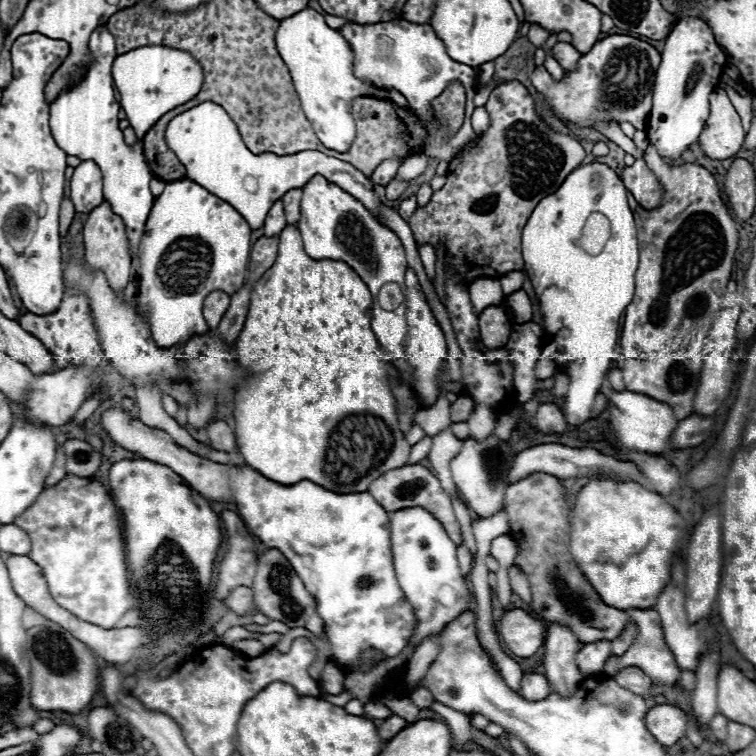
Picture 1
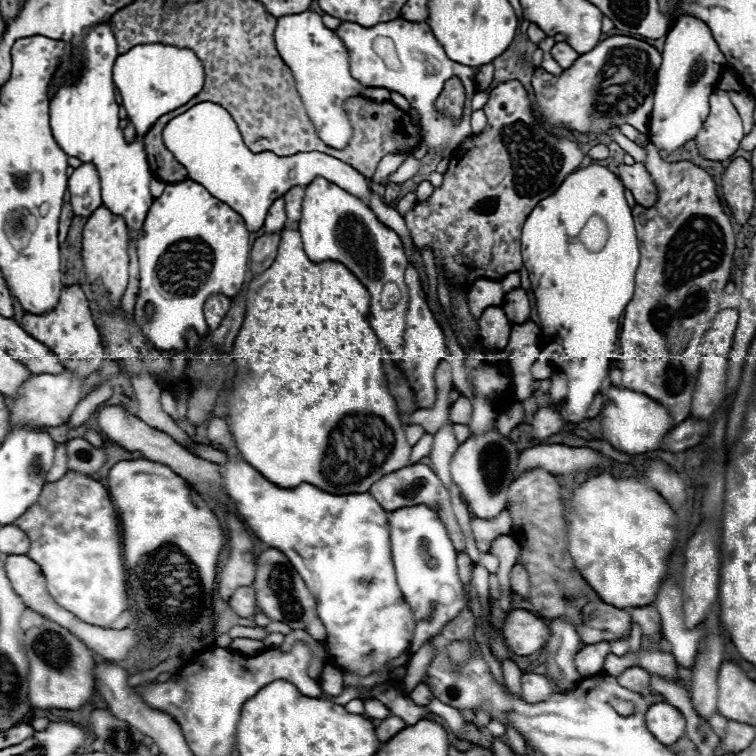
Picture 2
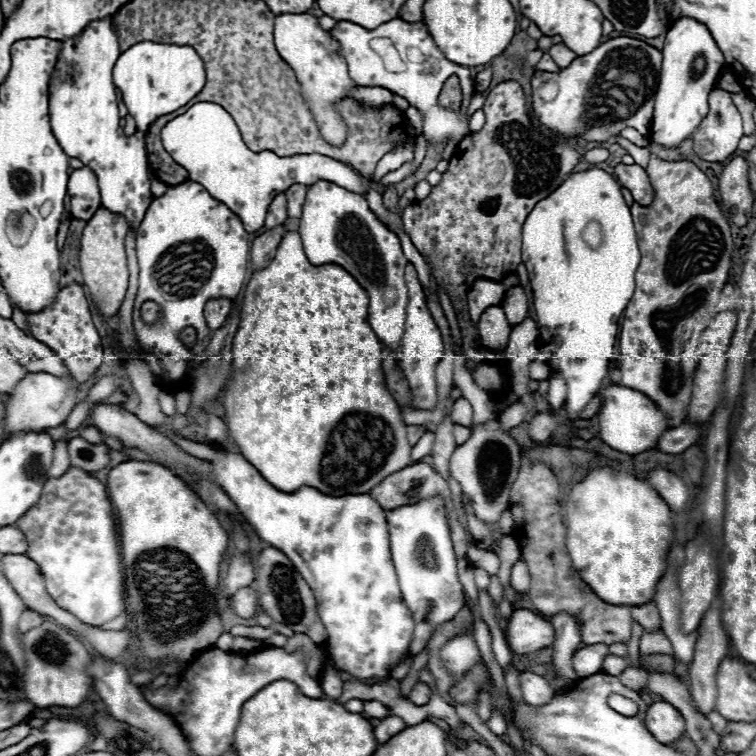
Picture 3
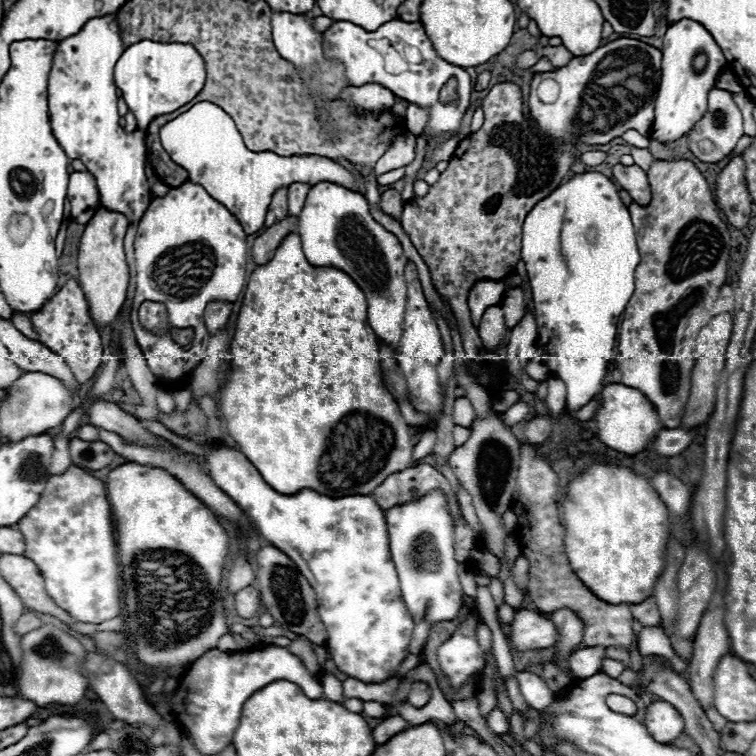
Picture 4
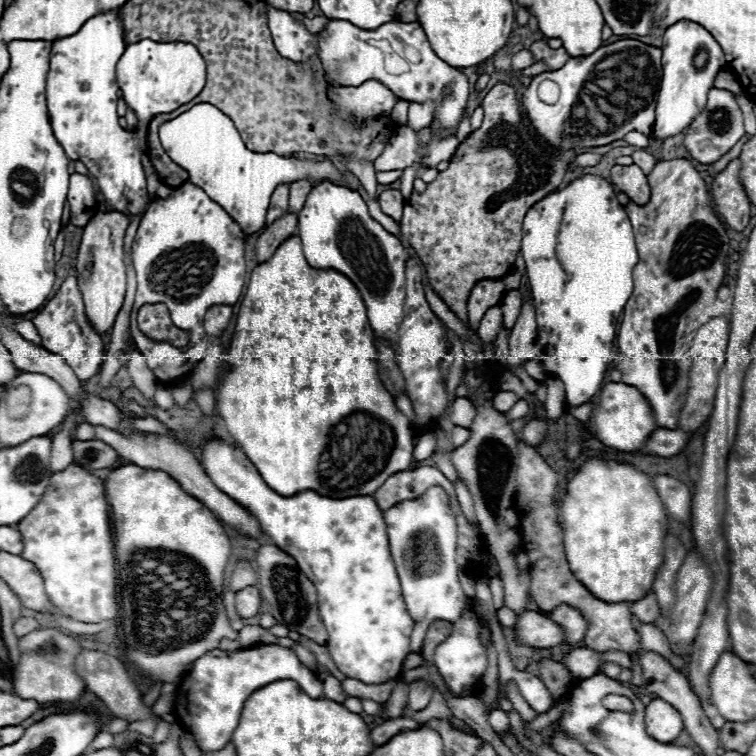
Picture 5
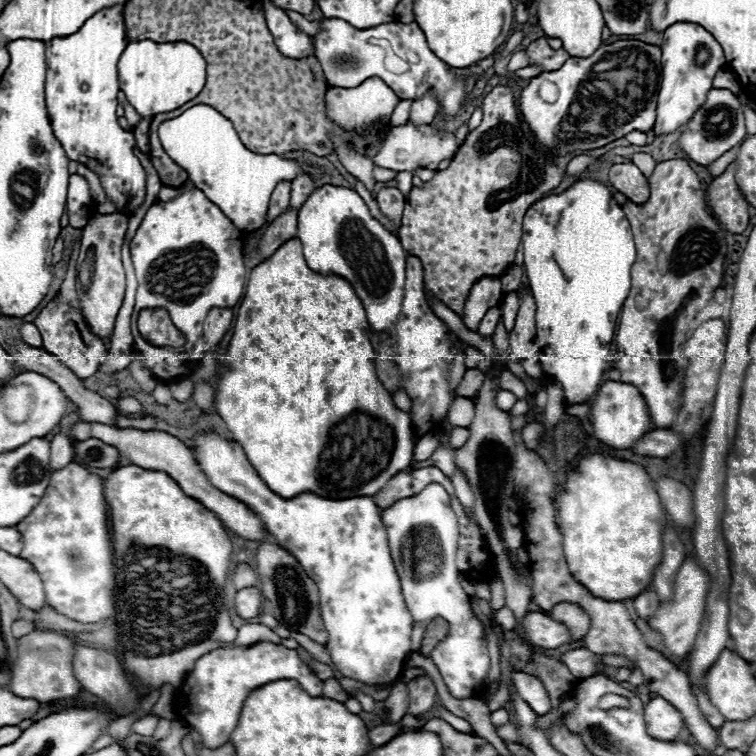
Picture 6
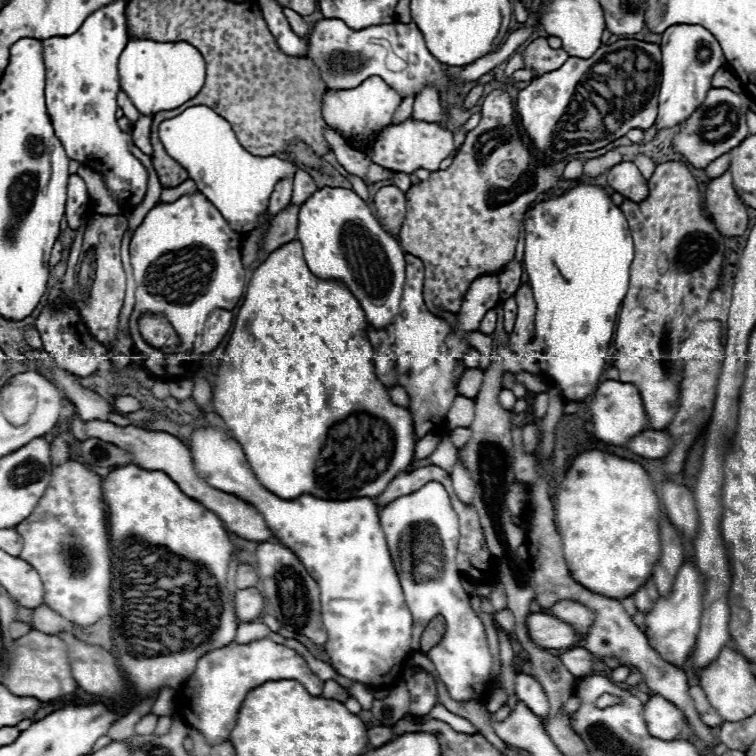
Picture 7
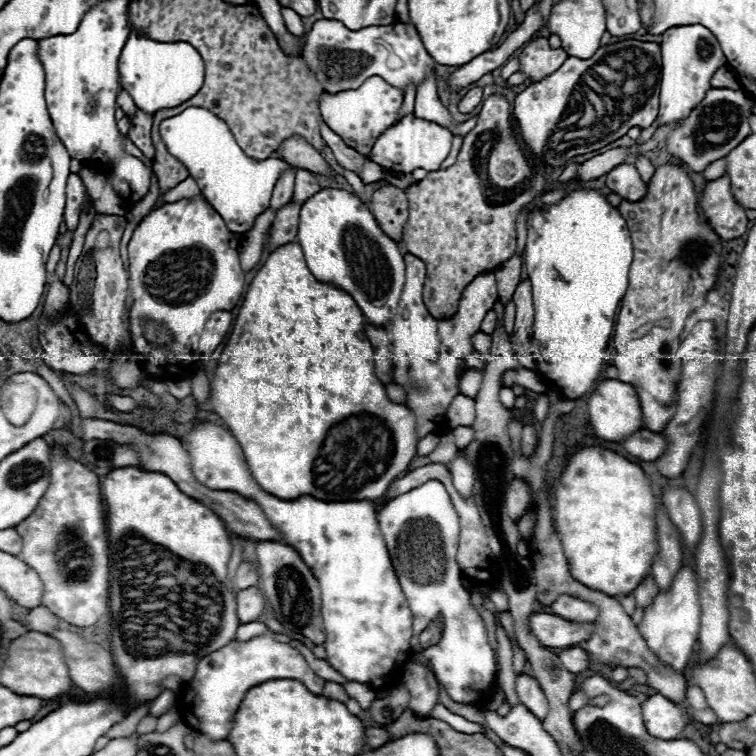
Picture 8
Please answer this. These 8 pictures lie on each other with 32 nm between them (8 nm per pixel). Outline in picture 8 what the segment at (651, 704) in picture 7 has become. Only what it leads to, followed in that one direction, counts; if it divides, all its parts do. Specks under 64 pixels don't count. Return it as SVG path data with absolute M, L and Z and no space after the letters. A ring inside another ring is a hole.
M654 694L644 704L644 724L648 732L660 740L674 740L682 728L686 726L684 712L674 702L668 702L668 698Z

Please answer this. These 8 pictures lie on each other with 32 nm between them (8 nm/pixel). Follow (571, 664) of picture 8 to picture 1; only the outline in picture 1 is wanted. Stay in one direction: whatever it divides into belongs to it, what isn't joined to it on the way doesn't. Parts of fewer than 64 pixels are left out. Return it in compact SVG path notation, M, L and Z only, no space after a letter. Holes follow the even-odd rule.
M598 640L592 644L584 644L582 650L576 654L576 662L584 676L596 676L602 672L604 664L610 656L612 656L612 642Z

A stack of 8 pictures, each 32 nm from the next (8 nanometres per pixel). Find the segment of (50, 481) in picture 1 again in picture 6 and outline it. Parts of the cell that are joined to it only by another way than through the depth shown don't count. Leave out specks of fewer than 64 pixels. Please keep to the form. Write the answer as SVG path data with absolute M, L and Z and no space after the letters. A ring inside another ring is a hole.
M60 432L52 438L52 456L50 456L50 466L54 470L64 468L66 464L72 462L72 444L68 440L68 434Z

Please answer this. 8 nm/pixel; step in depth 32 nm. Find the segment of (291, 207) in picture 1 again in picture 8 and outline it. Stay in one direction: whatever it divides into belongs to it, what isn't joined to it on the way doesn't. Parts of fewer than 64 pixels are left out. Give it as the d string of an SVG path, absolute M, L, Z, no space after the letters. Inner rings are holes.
M296 170L296 184L294 184L294 202L302 204L308 200L312 194L320 192L322 188L318 186L318 180L308 172L308 170Z

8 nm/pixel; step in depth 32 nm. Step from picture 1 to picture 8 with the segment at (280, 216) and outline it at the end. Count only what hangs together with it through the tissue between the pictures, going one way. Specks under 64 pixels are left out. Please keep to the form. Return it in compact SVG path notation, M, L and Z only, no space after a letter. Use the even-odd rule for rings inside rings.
M286 172L280 176L280 180L274 186L270 210L278 212L282 206L286 206L292 200L292 190L294 190L294 172Z

